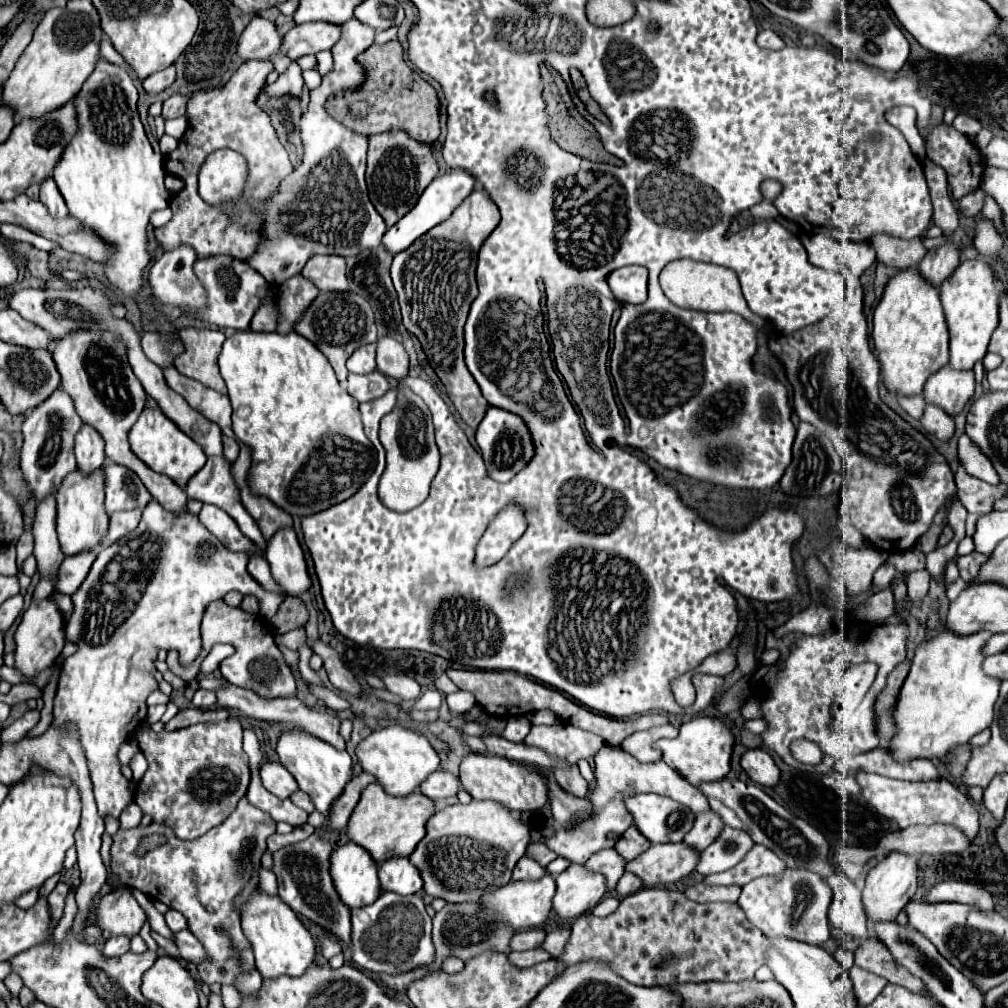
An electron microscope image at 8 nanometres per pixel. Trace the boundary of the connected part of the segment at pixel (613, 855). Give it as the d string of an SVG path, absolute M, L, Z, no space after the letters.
M606 849L600 853L594 853L586 863L586 869L590 869L592 873L602 873L606 877L606 885L608 891L612 891L618 883L618 879L624 875L624 865L626 861L614 851L614 849Z

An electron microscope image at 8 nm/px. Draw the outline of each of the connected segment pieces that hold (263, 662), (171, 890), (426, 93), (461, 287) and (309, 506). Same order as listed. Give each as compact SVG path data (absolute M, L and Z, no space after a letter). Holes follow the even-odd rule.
M212 601L206 607L204 619L202 619L202 633L214 633L214 641L218 643L230 643L236 647L236 653L222 661L220 673L226 681L232 685L238 685L242 689L254 691L264 699L276 699L276 697L296 697L298 685L294 681L294 675L278 649L278 645L272 639L272 629L260 615L250 615L242 611L240 607L230 607L224 601Z
M242 799L222 825L214 827L198 841L180 841L168 827L158 823L130 831L120 829L114 835L110 849L112 871L120 875L126 887L136 887L186 917L188 929L206 949L206 957L196 965L196 971L208 987L214 983L234 985L238 973L254 971L254 953L242 933L240 909L254 891L258 891L258 873L262 869L266 839L274 833L276 823ZM146 835L164 835L166 843L158 845L158 849L150 849L146 855L138 855L140 841Z
M398 39L388 41L388 43L374 43L370 45L360 57L358 63L370 73L370 81L358 89L350 91L346 95L336 95L330 97L326 103L328 111L346 127L364 133L364 135L376 135L382 131L390 129L406 129L410 137L422 141L422 143L434 143L440 135L440 115L438 115L438 97L436 91L432 89L430 83L426 83L416 71L408 67L404 61L404 47L400 45ZM378 91L378 93L372 93ZM356 101L364 101L368 105L368 115L362 119L356 119L348 113L346 107L350 107Z
M474 189L474 193L470 193L470 197L466 197L466 201L442 225L436 225L430 233L418 237L408 249L394 255L390 269L402 309L402 323L410 335L420 341L430 367L444 383L456 411L472 429L482 421L488 401L464 363L464 323L470 305L478 295L474 277L478 249L498 223L500 213L490 201L490 195L484 189Z
M252 329L246 331L236 331L232 337L228 337L222 345L222 351L218 355L218 365L220 365L220 373L222 379L226 381L228 387L228 397L232 403L232 429L236 433L236 437L246 443L252 449L252 469L250 469L250 489L258 495L270 497L272 503L276 503L280 509L284 509L290 515L312 515L318 511L324 511L344 499L348 499L348 493L354 495L366 481L368 477L374 473L376 469L376 449L370 443L370 439L364 435L362 431L362 417L360 417L360 409L358 409L358 401L354 397L350 397L350 393L340 385L340 381L334 375L334 369L330 367L330 363L326 361L326 357L314 349L314 345L310 345L310 341L306 341L306 337L298 335L298 333L256 333Z

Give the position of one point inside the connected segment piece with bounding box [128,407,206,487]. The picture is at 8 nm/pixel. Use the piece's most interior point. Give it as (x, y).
(154, 438)

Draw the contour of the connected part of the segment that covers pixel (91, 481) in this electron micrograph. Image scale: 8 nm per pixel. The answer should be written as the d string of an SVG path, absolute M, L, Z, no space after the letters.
M104 467L96 469L90 475L84 475L82 471L70 473L66 481L56 491L56 507L58 507L58 539L64 555L76 555L84 549L96 549L102 541L104 531L108 529L108 513L104 511Z

